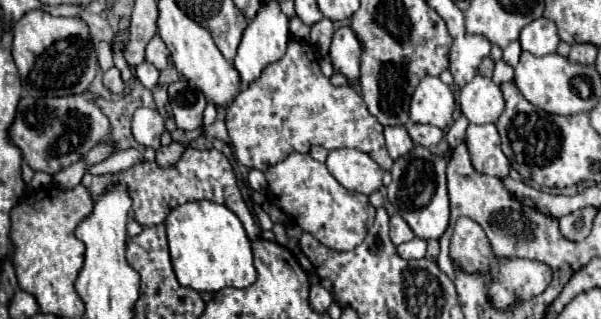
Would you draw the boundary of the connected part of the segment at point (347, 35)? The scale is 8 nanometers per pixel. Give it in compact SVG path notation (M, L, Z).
M350 28L336 30L330 46L330 60L336 72L344 74L350 86L360 78L360 44Z

